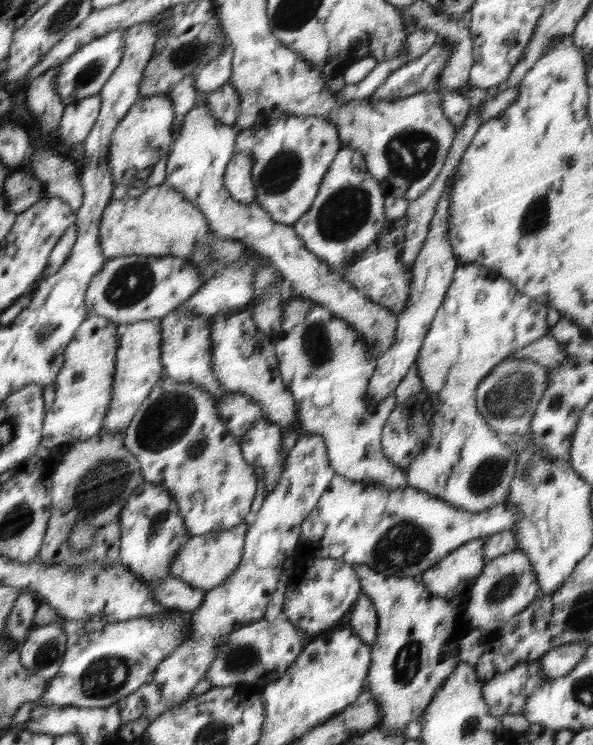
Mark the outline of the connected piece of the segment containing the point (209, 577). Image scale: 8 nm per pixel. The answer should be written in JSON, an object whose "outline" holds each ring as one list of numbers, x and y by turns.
{"outline":[[242,522,238,526,226,530,217,530,215,533,202,534,190,538,182,546,183,550,173,563,170,573,176,578,182,579,186,584,205,591,218,586,240,564,248,527,246,522]]}

